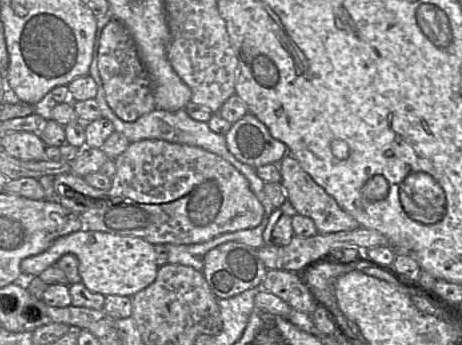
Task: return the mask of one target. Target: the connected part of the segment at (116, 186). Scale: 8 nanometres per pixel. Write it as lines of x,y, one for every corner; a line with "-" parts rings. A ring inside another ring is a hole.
145,139
130,143
127,149
114,159
116,172
112,177
109,189
97,189
90,186
84,178
73,173
62,173
53,177
55,200
65,208
73,212
82,221
84,228
92,231
102,231
117,235
128,235
143,238
145,241
155,244
186,245
206,242
224,233
235,232
257,227
263,220
264,207
250,188
247,178
231,163
222,157
207,151
201,147
171,143
160,139

